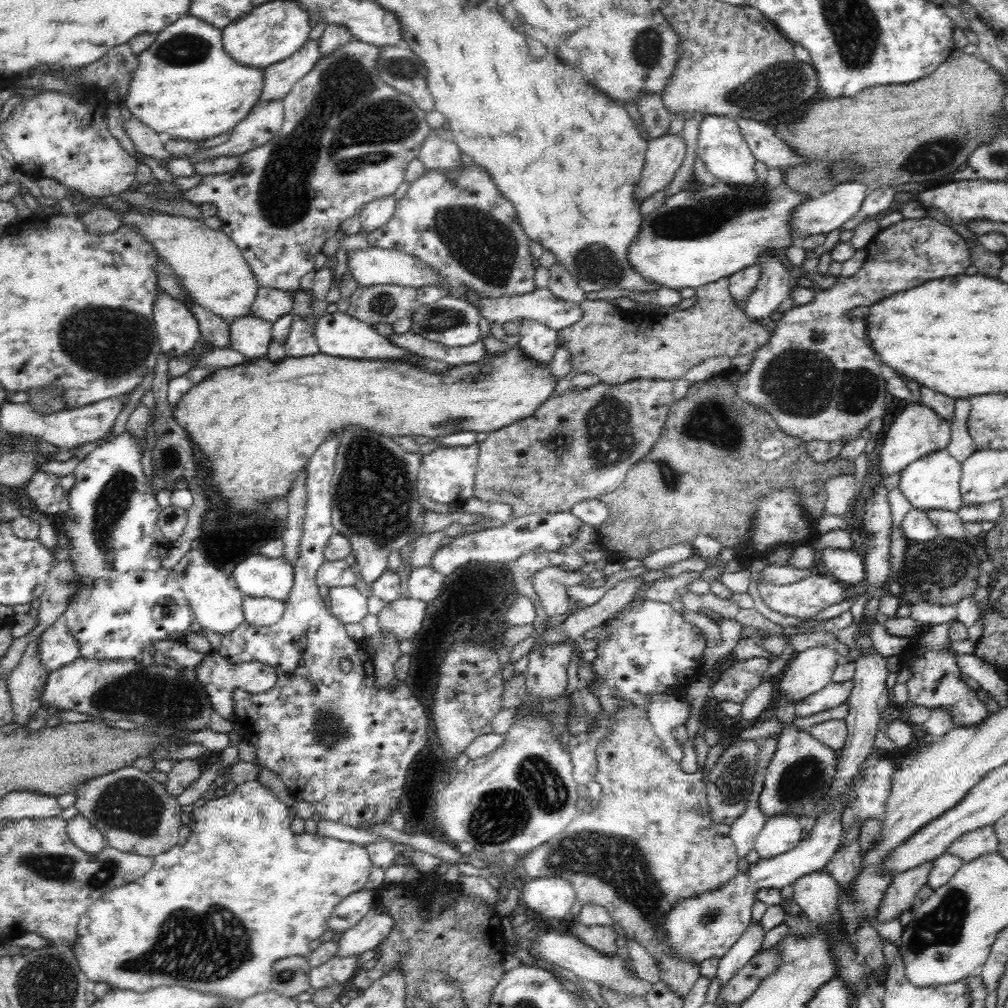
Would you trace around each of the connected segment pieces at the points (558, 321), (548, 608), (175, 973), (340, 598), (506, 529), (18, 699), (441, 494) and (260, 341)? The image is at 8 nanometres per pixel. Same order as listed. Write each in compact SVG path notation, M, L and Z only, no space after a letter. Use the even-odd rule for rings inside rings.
M537 288L533 293L525 294L521 297L500 297L499 299L480 299L479 306L481 309L479 313L489 320L489 322L520 322L520 320L534 320L536 322L544 323L548 328L554 330L562 330L563 328L575 325L583 317L583 310L579 304L568 302L563 298L558 298L552 291L546 288Z
M551 563L536 570L528 579L532 581L534 593L549 616L549 628L562 624L569 608L566 588L583 583L578 571L568 571L558 563Z
M257 780L239 784L232 794L211 799L202 807L195 807L191 812L189 823L192 828L191 835L185 844L173 846L167 853L153 857L154 864L143 878L104 894L86 910L77 923L76 941L70 950L89 984L104 982L108 987L131 990L135 993L143 993L159 986L181 986L238 1003L270 990L272 965L290 956L308 958L311 954L310 942L329 931L328 922L335 907L344 900L344 897L363 890L372 870L370 857L362 845L324 837L318 833L294 833L290 829L292 819L289 807Z
M353 586L329 588L331 613L344 624L360 622L367 614L367 596Z
M571 510L557 513L538 513L515 518L506 525L492 527L492 530L484 530L484 532L464 533L454 538L450 544L438 546L432 554L429 566L445 577L470 560L506 564L518 562L524 553L532 552L532 550L535 552L536 550L544 550L558 554L558 550L563 547L570 549L570 546L577 540L583 524L584 522L574 516Z
M36 639L24 649L20 662L9 674L6 682L6 691L13 712L12 722L20 725L20 728L28 728L34 712L40 708L39 698L48 673L40 665Z
M476 443L468 448L438 448L430 454L424 455L421 462L418 479L419 493L427 496L438 504L460 506L468 498L472 498L479 444Z
M250 314L228 320L228 347L246 359L260 358L268 352L272 323Z

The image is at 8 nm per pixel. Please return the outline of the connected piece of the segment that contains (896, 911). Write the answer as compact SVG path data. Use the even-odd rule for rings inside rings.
M924 863L904 874L891 878L888 889L877 911L877 923L900 919L900 916L910 909L914 897L927 884L932 863Z

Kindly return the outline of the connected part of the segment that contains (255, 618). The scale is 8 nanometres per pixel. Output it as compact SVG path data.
M242 597L243 621L250 626L272 626L285 611L284 602L273 598Z

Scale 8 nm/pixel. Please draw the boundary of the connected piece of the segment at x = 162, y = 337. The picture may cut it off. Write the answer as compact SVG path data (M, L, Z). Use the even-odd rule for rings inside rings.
M161 288L156 290L152 318L162 352L171 358L182 357L184 352L199 343L198 321L190 309Z

